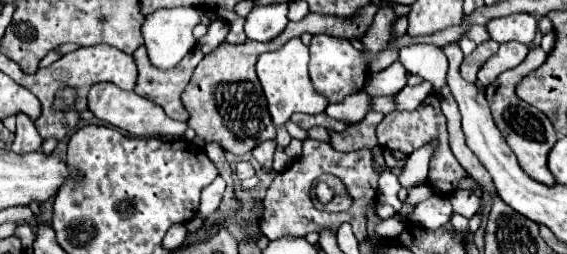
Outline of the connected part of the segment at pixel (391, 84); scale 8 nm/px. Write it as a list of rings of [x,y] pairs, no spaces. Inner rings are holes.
[[[395,62],[387,70],[372,73],[365,84],[365,90],[371,96],[395,96],[399,90],[405,88],[407,82],[407,72],[403,70],[405,68],[399,62]]]

